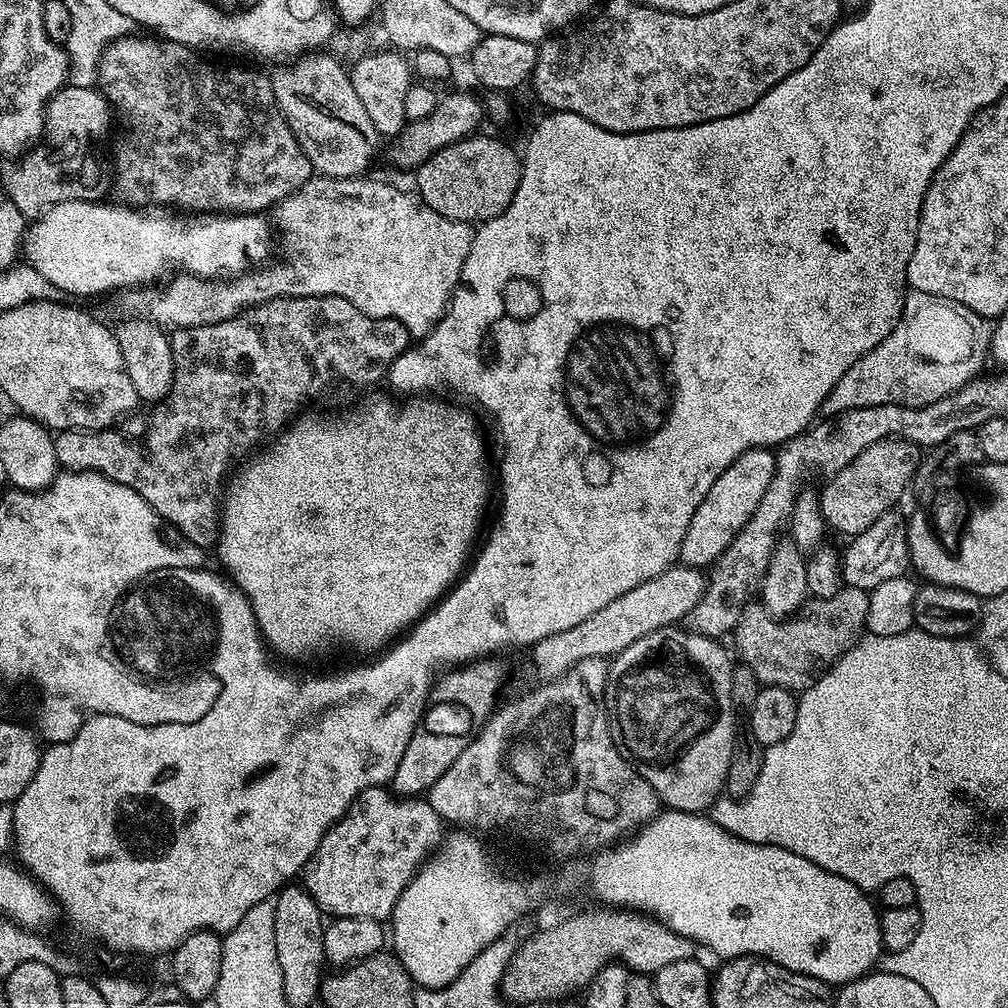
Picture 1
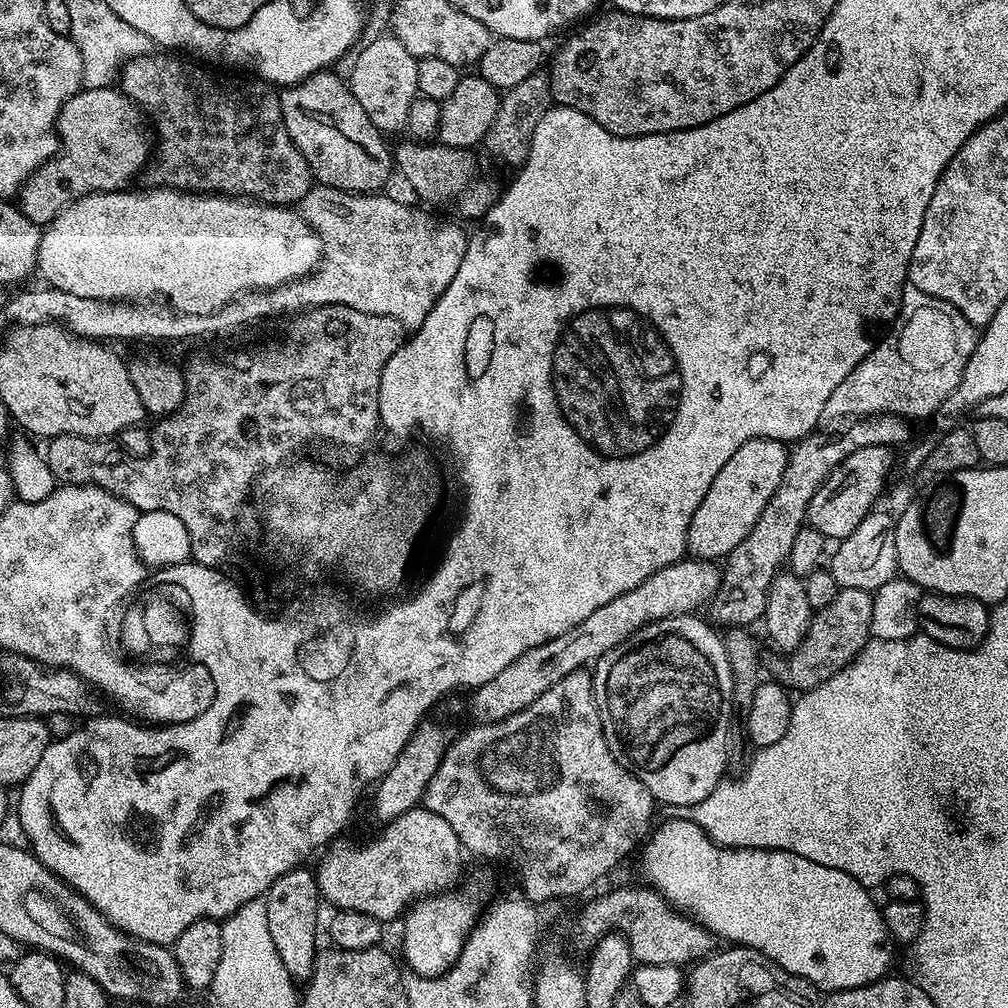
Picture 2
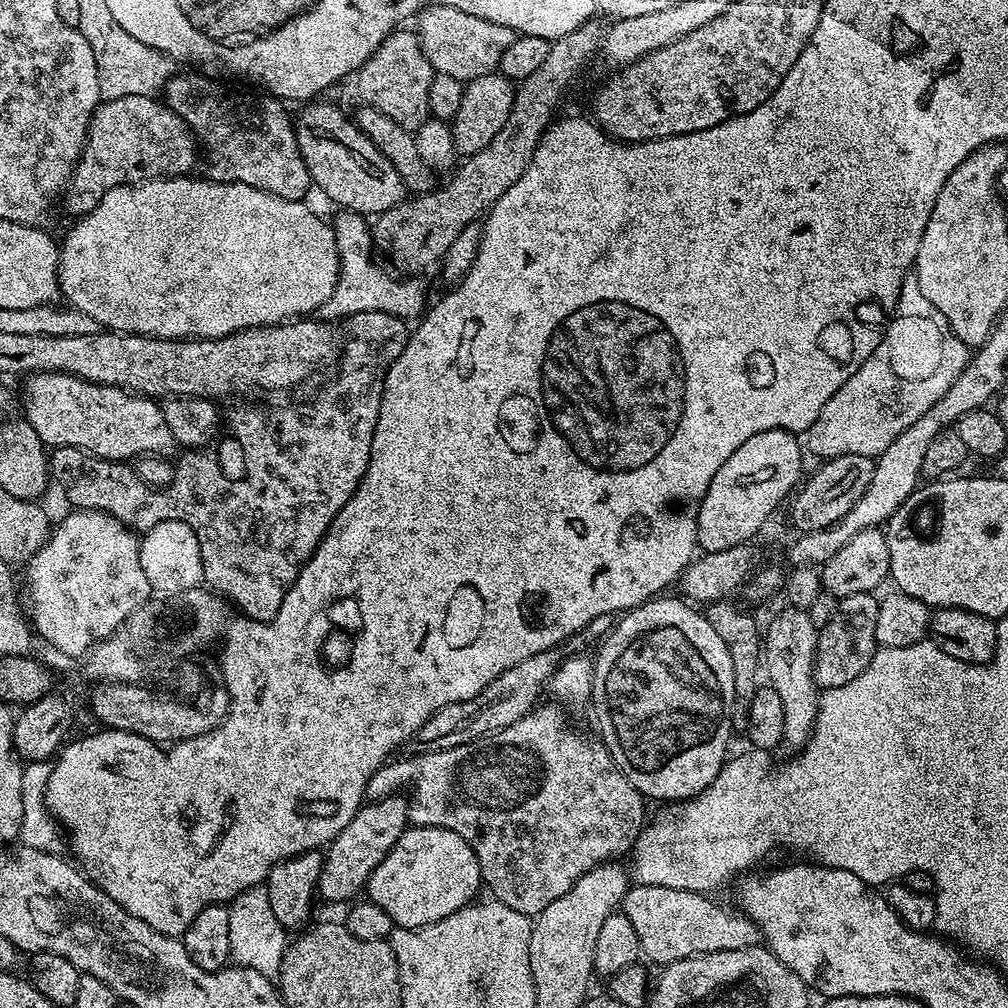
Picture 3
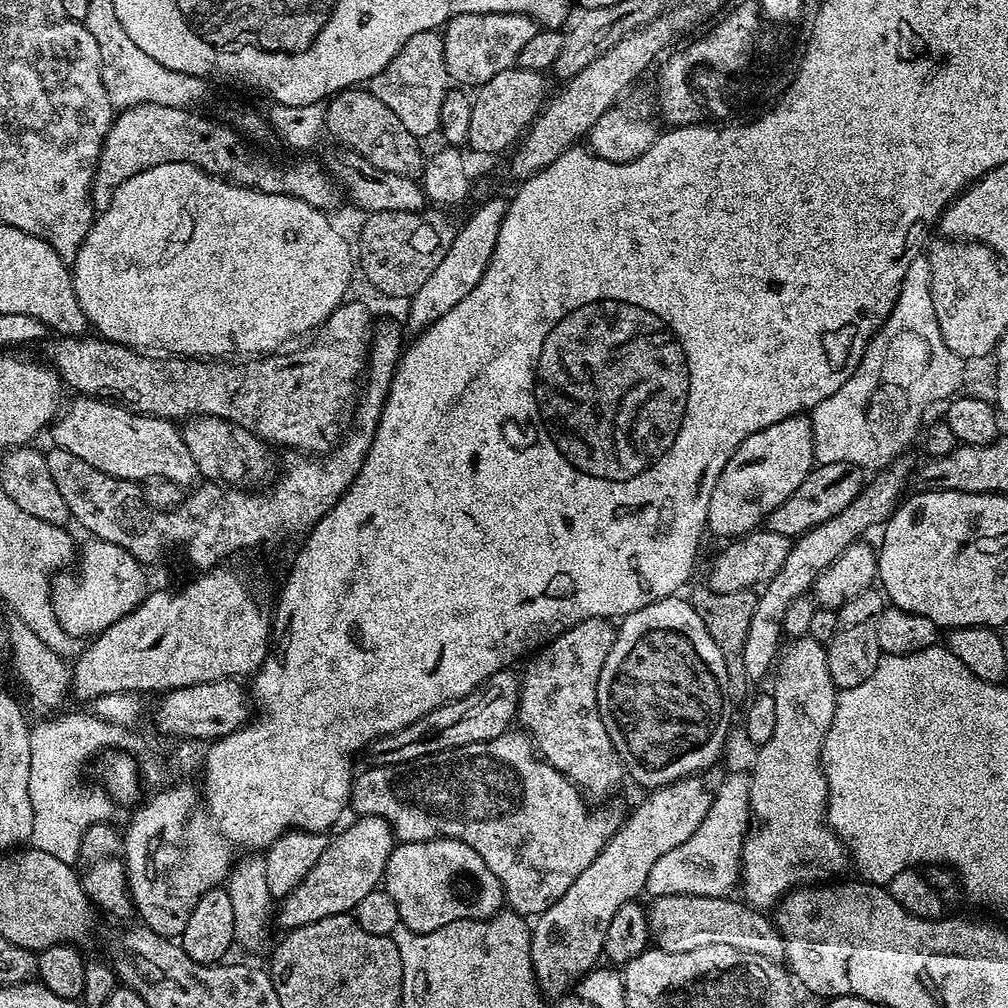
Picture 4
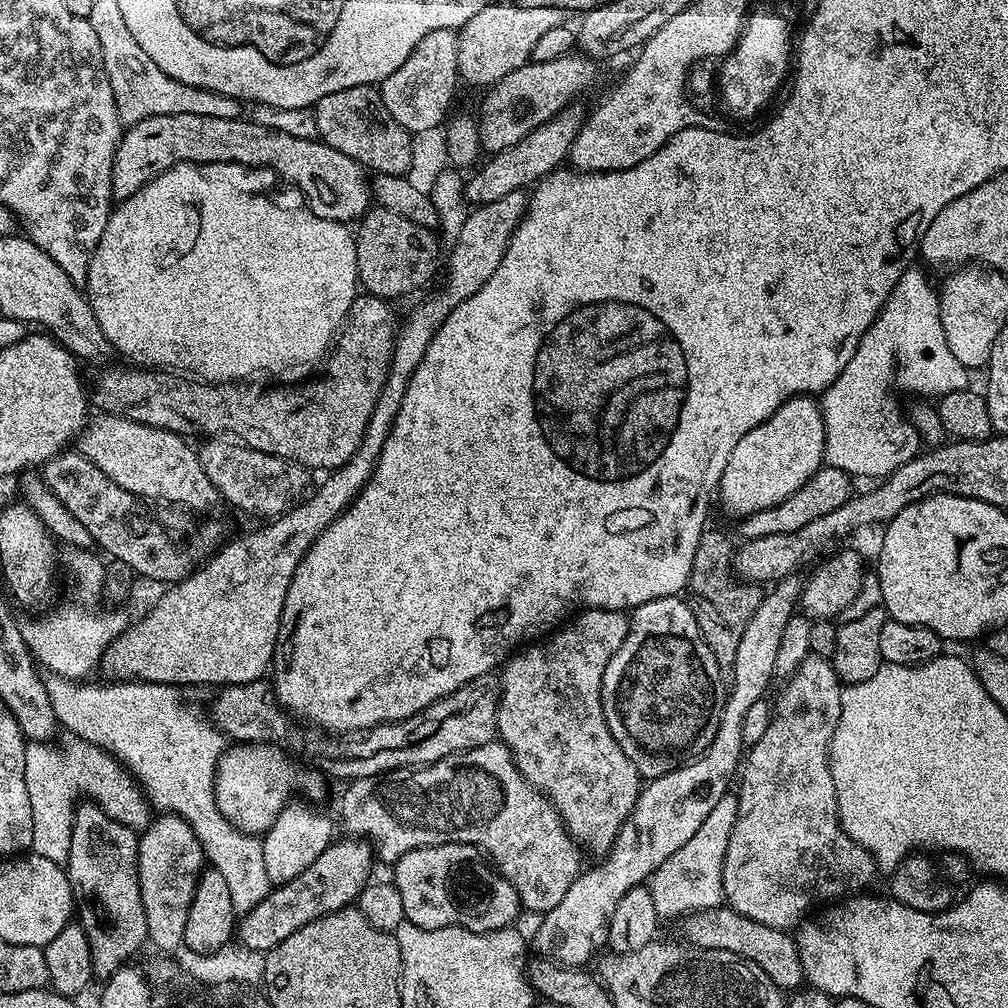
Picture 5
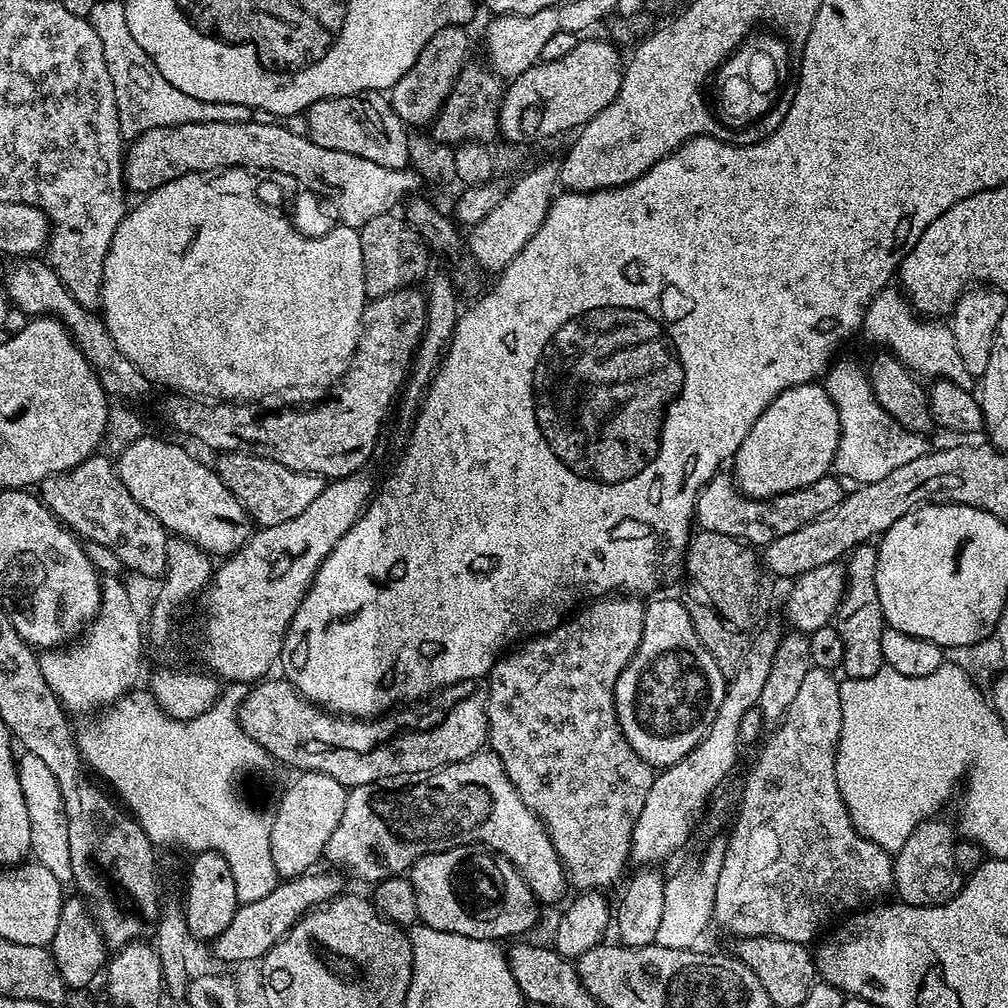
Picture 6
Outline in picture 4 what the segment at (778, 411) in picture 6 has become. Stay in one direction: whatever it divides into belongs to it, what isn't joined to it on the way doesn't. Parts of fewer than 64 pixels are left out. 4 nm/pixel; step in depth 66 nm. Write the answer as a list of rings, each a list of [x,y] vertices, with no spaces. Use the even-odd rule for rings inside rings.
[[[804,414],[774,422],[774,426],[766,426],[766,430],[750,434],[750,438],[734,450],[710,494],[707,531],[711,535],[713,532],[716,536],[728,536],[724,538],[757,531],[771,512],[778,510],[778,506],[782,506],[782,502],[786,502],[811,474],[813,454],[812,421]]]

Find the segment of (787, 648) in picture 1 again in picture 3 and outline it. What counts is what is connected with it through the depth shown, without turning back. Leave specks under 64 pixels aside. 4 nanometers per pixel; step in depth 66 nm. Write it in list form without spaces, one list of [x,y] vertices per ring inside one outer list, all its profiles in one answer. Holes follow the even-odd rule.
[[[871,592],[839,597],[836,613],[825,628],[819,629],[816,637],[816,665],[812,667],[812,677],[817,689],[846,686],[846,682],[854,682],[854,678],[870,666],[870,658],[874,658],[878,647],[876,627],[879,605],[880,600]]]

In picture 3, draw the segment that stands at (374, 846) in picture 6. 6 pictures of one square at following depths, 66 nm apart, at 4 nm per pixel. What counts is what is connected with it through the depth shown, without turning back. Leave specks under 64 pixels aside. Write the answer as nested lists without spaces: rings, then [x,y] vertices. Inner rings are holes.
[[[541,703],[522,718],[518,718],[514,726],[506,726],[506,730],[498,730],[490,736],[482,736],[478,740],[471,740],[453,748],[428,750],[425,751],[425,756],[416,756],[413,760],[393,759],[372,775],[366,793],[369,801],[381,800],[400,790],[403,784],[416,784],[416,793],[407,797],[409,821],[416,826],[438,826],[446,830],[454,830],[454,834],[458,834],[474,850],[480,863],[480,878],[483,887],[492,891],[489,892],[491,899],[502,902],[510,906],[510,910],[518,910],[518,914],[526,914],[529,918],[539,916],[542,910],[546,910],[546,906],[550,906],[550,902],[554,902],[554,898],[562,898],[562,894],[566,894],[566,890],[570,890],[570,886],[574,886],[574,882],[578,882],[578,878],[582,878],[587,872],[600,867],[601,864],[615,861],[620,858],[616,856],[622,855],[624,851],[627,853],[635,845],[636,839],[640,837],[640,829],[646,824],[644,795],[620,773],[620,769],[612,760],[612,755],[599,739],[587,740],[582,733],[575,732],[568,725],[568,716],[564,713],[567,711],[559,703],[551,703]]]

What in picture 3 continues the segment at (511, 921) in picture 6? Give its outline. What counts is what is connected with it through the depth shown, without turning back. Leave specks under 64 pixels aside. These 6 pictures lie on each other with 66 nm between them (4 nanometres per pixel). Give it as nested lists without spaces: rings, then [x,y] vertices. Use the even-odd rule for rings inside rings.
[[[409,826],[394,842],[384,861],[370,874],[366,885],[367,899],[382,906],[390,914],[393,925],[398,928],[426,928],[442,918],[454,914],[459,908],[477,899],[476,891],[481,891],[480,863],[474,850],[454,830],[438,826]]]

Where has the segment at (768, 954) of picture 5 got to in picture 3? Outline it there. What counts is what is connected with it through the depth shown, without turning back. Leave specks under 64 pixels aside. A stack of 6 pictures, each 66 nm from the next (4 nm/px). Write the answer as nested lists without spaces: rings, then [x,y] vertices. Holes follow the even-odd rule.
[[[633,883],[622,901],[622,911],[634,926],[634,934],[638,934],[638,942],[643,959],[653,960],[656,966],[673,964],[691,956],[705,956],[718,950],[742,950],[755,948],[761,943],[760,929],[750,917],[739,910],[731,912],[712,901],[711,895],[703,892],[691,892],[670,886],[646,886]]]

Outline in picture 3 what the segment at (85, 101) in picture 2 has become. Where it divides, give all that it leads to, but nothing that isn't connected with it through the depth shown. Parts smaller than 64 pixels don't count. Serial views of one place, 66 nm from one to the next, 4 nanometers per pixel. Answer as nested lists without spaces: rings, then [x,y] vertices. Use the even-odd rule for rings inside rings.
[[[152,96],[114,98],[104,100],[93,112],[92,121],[88,124],[88,137],[84,139],[84,149],[80,151],[80,161],[76,163],[72,179],[62,196],[62,201],[64,200],[70,211],[80,212],[76,214],[96,211],[96,207],[104,203],[105,196],[111,194],[115,188],[136,186],[145,180],[167,177],[169,173],[191,173],[188,171],[191,170],[196,156],[198,160],[198,141],[183,118],[174,114],[167,103],[157,100]]]

